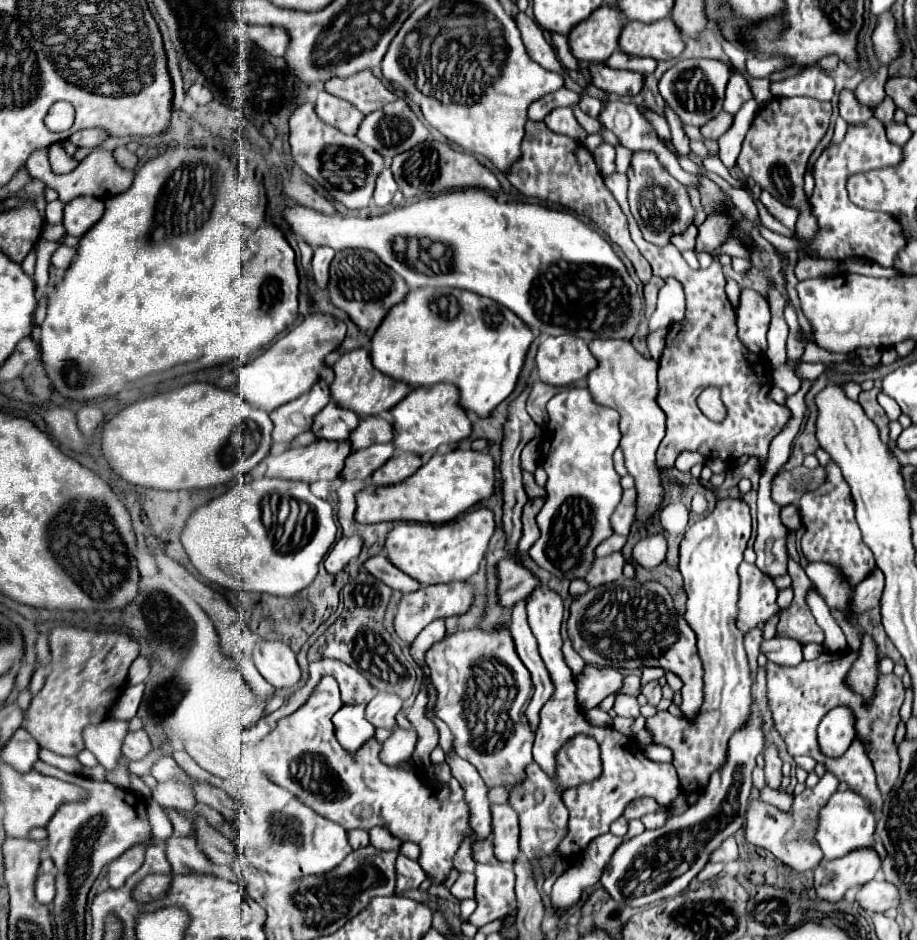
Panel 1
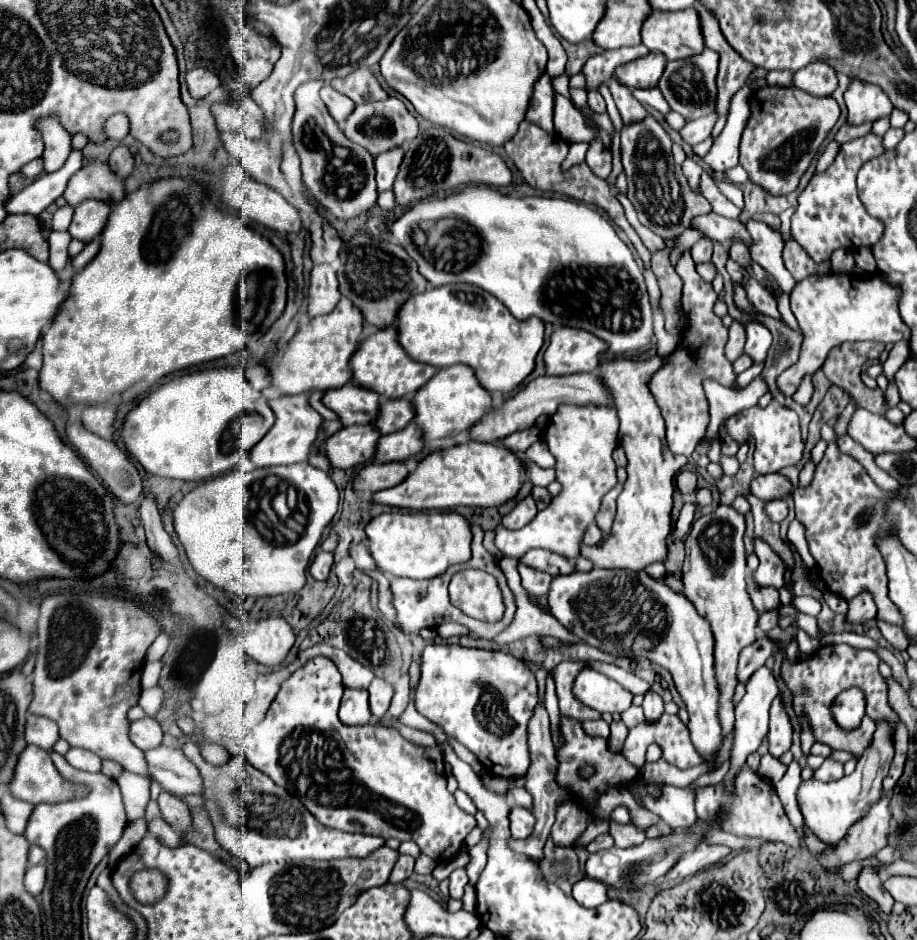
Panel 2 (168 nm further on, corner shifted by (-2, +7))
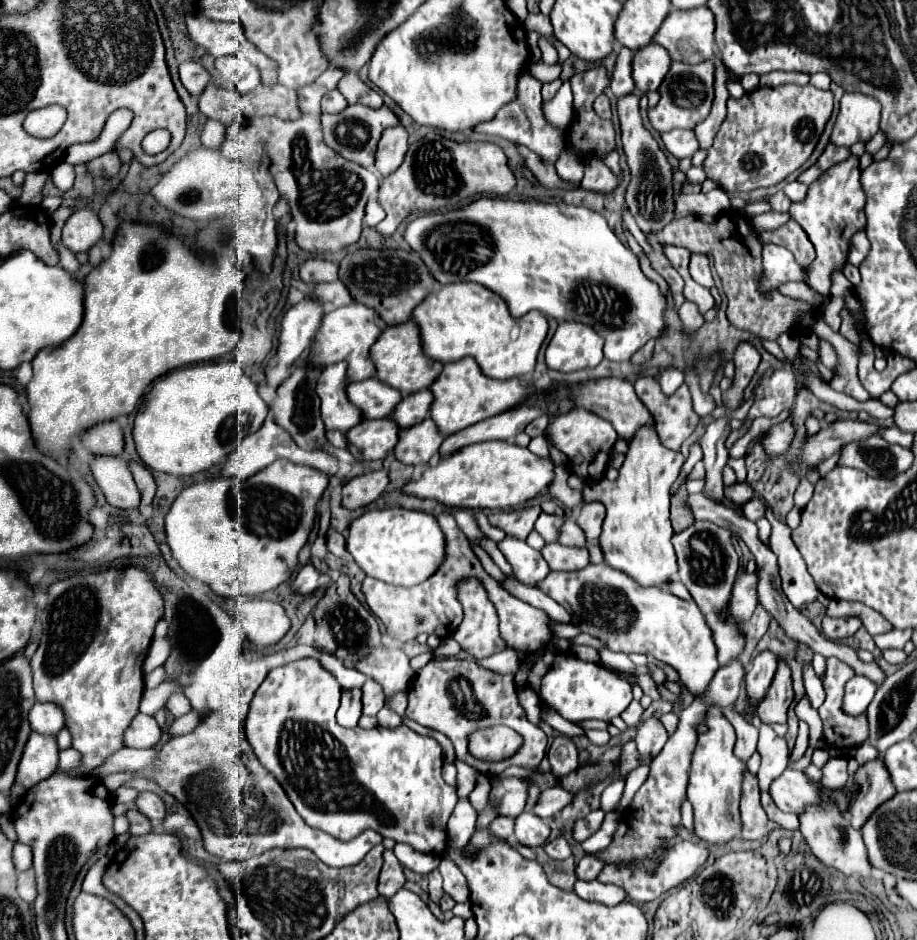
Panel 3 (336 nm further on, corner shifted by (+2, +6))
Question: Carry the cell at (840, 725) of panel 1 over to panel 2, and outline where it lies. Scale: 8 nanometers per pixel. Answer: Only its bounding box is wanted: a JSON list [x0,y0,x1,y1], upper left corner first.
[832,687,864,729]

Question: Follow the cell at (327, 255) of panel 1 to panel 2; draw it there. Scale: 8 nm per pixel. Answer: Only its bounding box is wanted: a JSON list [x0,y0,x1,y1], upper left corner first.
[308,265,340,319]

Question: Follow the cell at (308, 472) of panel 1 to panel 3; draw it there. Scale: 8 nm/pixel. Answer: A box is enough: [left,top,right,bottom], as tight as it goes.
[346,420,398,462]

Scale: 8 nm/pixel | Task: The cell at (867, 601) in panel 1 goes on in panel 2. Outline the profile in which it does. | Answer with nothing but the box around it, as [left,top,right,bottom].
[846,593,876,625]

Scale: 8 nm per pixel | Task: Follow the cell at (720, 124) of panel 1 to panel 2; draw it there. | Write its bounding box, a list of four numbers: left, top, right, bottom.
[680,113,716,145]

